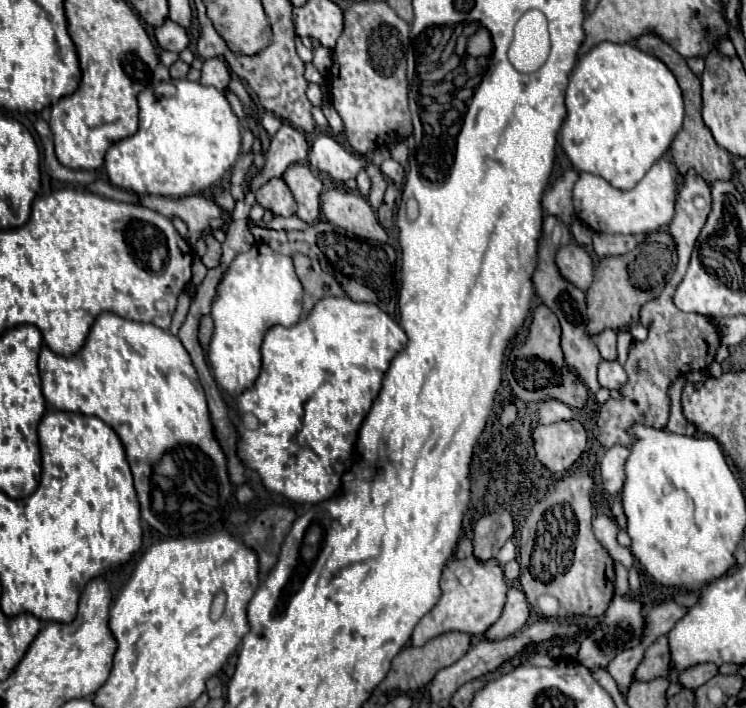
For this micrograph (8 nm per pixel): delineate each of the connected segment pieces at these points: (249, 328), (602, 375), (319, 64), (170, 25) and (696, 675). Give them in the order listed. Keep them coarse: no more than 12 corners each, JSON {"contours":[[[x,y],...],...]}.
{"contours":[[[253,245],[211,305],[207,359],[231,395],[259,375],[259,339],[301,315],[291,257]],[[619,361],[599,363],[599,383],[619,389],[627,381]],[[317,47],[313,65],[319,73],[327,73],[331,67],[331,51]],[[167,19],[155,29],[161,49],[179,53],[189,45],[187,31]],[[699,663],[677,675],[677,681],[695,689],[717,675],[717,665]]]}

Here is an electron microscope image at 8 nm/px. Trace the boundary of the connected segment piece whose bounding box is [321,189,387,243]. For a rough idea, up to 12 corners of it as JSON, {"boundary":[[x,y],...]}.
{"boundary":[[327,189],[321,211],[329,223],[385,243],[369,201]]}

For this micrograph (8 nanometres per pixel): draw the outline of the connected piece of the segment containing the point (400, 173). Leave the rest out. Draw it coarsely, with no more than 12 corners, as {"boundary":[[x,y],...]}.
{"boundary":[[395,159],[381,163],[383,171],[395,185],[403,183],[405,171]]}

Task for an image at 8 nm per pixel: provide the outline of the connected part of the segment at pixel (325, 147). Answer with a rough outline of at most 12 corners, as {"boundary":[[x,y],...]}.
{"boundary":[[317,135],[307,159],[339,183],[355,177],[366,161],[329,135]]}

